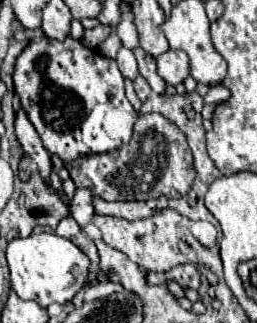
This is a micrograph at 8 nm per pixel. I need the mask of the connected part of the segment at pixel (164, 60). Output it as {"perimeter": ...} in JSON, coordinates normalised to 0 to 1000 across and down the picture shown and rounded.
{"perimeter":[[[658,152],[611,176],[611,220],[658,263],[696,263],[735,238],[735,183],[712,158]]]}

